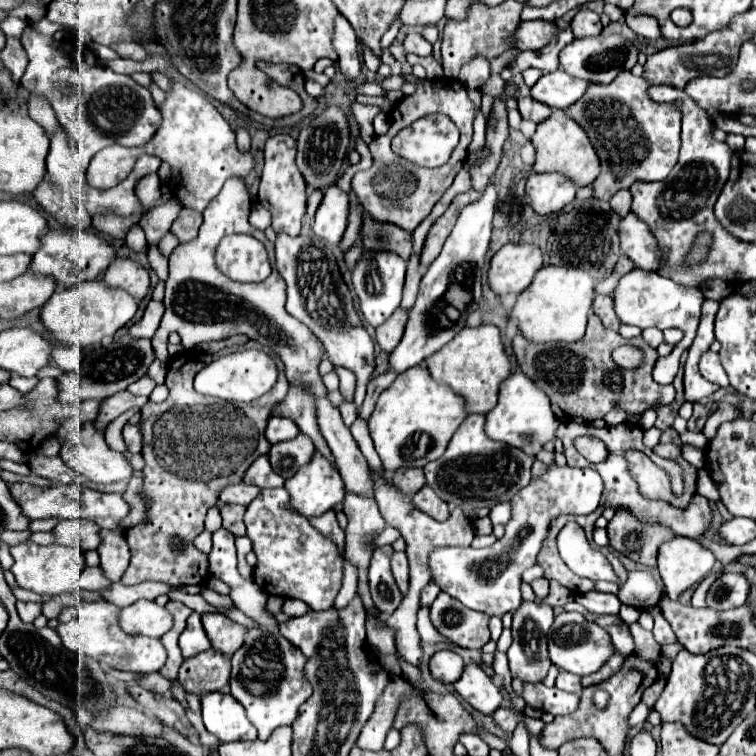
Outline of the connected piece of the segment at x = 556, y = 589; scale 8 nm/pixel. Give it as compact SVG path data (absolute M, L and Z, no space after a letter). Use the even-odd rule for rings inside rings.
M550 582L550 594L544 598L544 602L548 602L550 606L556 606L560 610L570 600L572 600L572 596L570 596L568 588L560 586L558 582Z

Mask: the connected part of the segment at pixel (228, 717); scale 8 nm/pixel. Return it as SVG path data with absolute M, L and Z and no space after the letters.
M214 692L202 696L202 718L208 732L220 738L220 742L254 740L256 728L246 718L244 706L230 694Z

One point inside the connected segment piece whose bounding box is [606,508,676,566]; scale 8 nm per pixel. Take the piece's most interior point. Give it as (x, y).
(639, 541)

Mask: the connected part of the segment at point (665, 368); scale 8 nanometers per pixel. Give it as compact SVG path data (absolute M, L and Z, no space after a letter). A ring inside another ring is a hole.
M634 268L626 276L622 276L622 280L618 282L616 292L614 292L614 308L616 308L616 314L622 320L622 324L638 326L638 328L644 330L644 318L658 318L656 326L660 330L678 328L684 333L682 340L677 344L677 348L674 348L670 355L660 357L654 364L652 377L658 384L672 384L672 380L676 378L681 355L692 344L692 340L696 336L702 302L704 302L704 296L702 296L700 288L682 286L682 284L670 280L670 278L664 278L656 272L648 272L648 270L642 270L642 268Z

